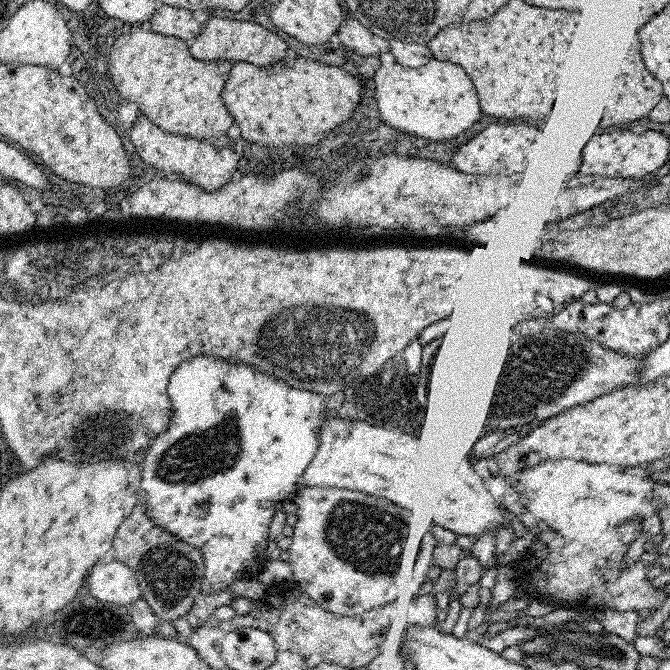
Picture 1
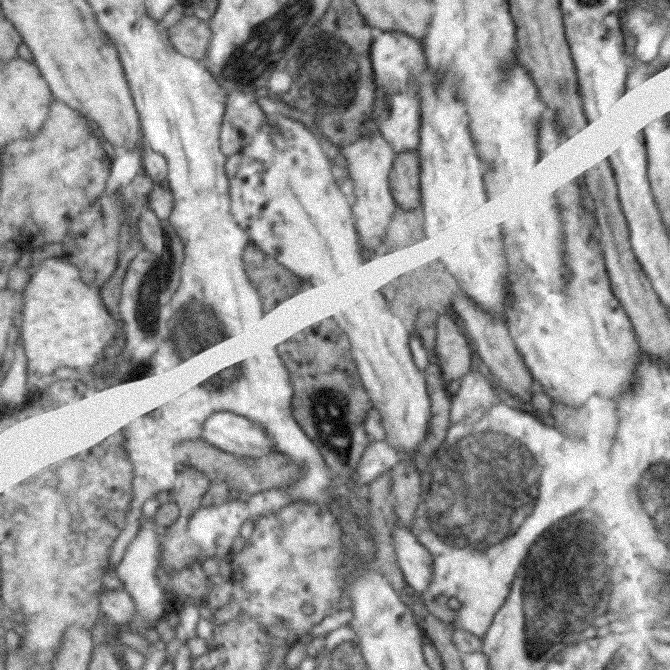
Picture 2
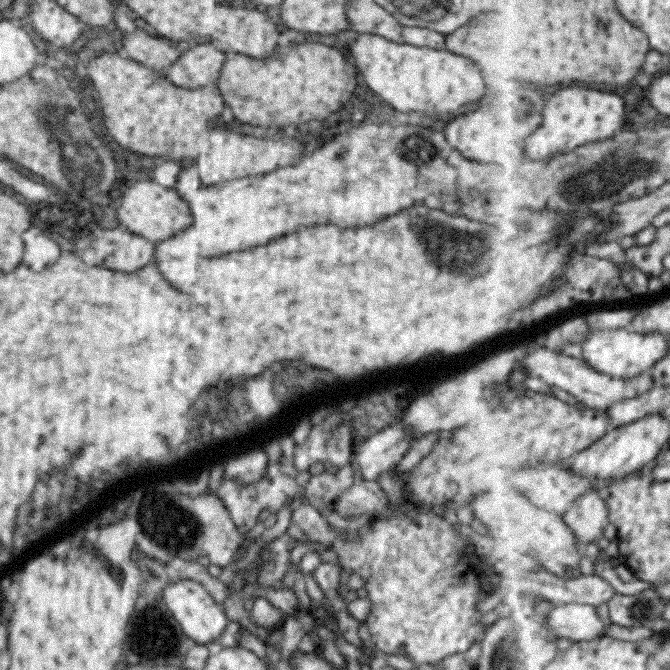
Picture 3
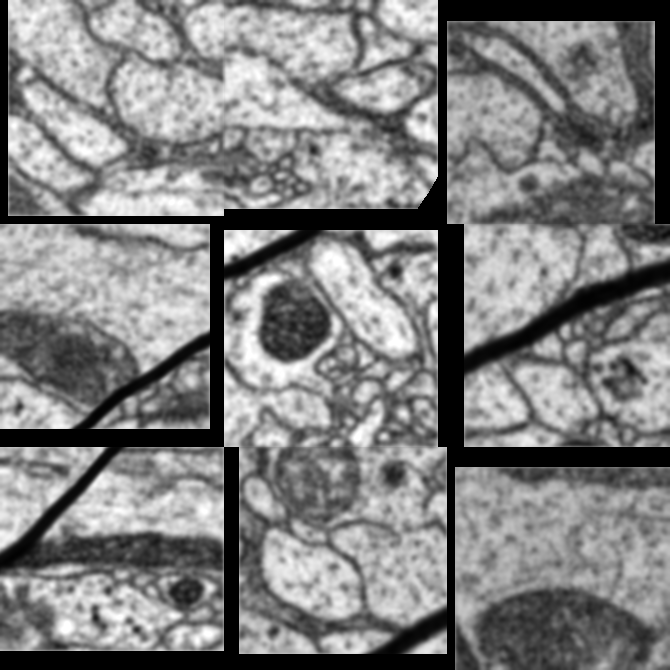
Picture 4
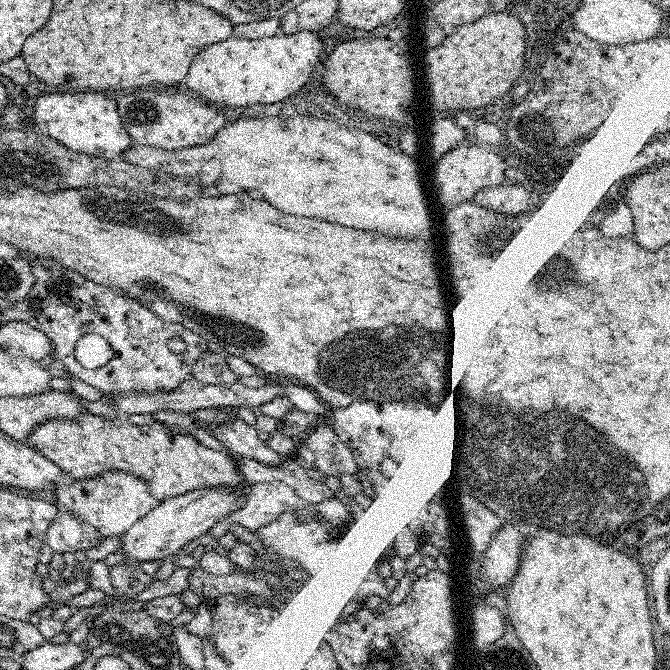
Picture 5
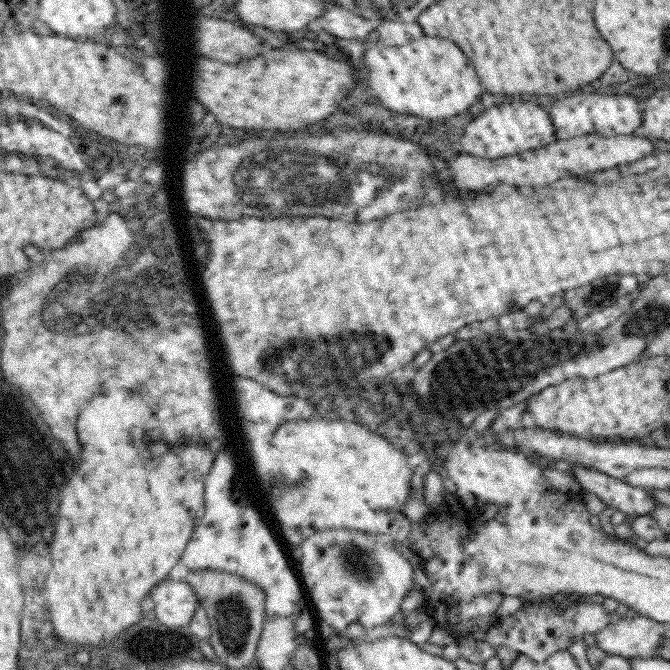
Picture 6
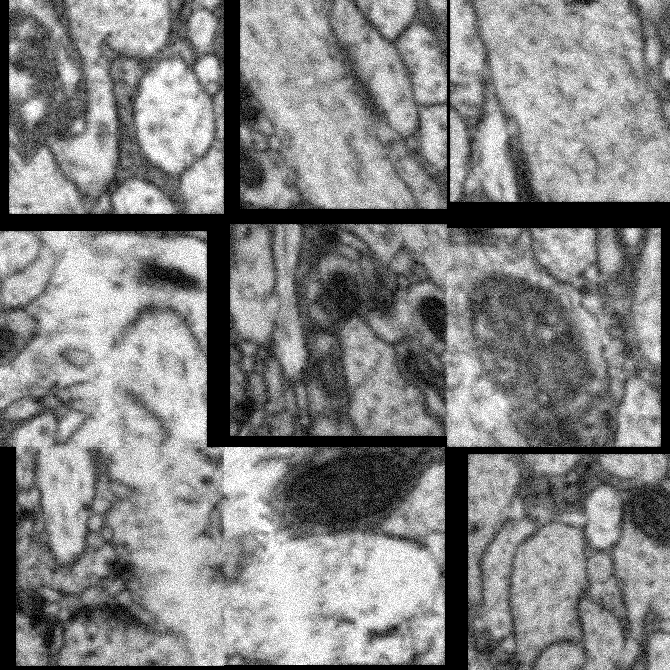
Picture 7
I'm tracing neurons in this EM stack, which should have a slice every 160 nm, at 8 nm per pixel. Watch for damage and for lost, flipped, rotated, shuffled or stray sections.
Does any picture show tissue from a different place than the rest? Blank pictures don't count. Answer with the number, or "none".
2

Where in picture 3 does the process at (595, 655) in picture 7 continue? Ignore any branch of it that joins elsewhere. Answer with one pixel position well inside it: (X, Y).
(235, 31)

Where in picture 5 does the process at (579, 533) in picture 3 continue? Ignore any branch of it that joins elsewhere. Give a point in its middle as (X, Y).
(68, 535)

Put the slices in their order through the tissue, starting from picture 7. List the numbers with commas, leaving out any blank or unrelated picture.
7, 6, 1, 4, 5, 3

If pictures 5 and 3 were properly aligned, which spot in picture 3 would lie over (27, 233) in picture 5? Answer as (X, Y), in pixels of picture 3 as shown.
(651, 238)

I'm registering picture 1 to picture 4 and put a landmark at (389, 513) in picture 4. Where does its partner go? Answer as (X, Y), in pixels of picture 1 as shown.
(474, 8)

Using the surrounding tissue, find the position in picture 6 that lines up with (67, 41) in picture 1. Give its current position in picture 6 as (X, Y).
(96, 7)

